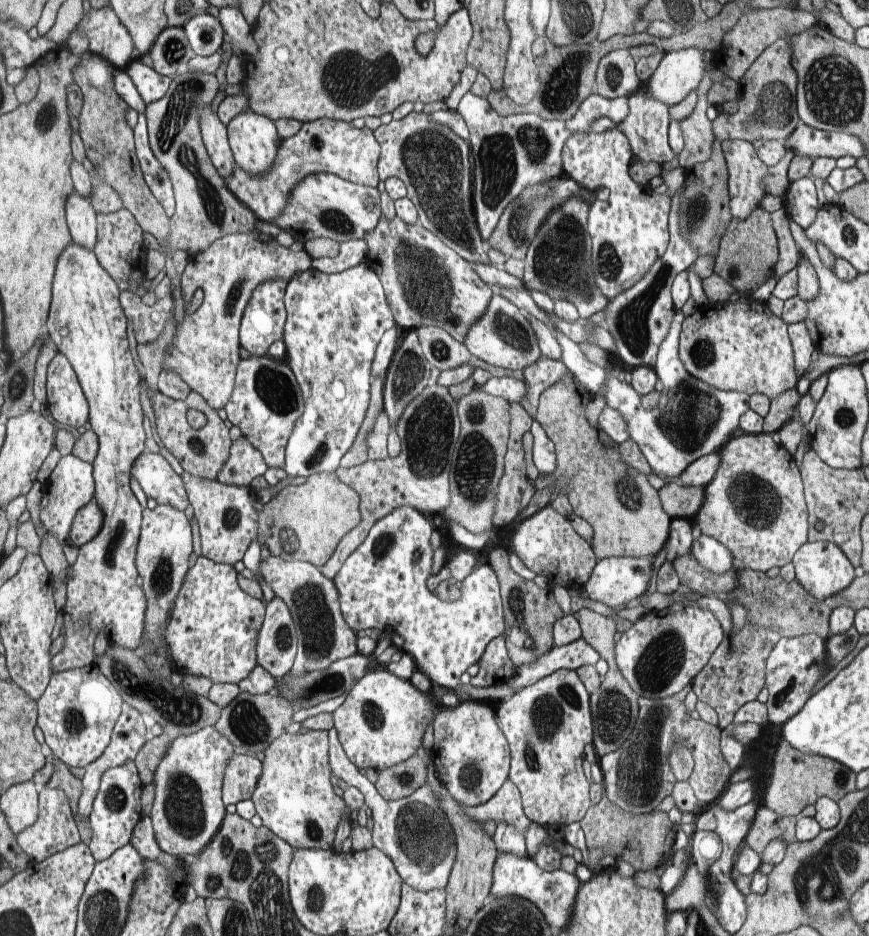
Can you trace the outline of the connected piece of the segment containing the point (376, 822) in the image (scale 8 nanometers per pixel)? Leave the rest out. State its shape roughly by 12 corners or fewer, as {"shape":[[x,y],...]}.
{"shape":[[327,732],[334,776],[360,790],[372,811],[373,846],[404,884],[445,888],[453,823],[425,784],[384,800]]}

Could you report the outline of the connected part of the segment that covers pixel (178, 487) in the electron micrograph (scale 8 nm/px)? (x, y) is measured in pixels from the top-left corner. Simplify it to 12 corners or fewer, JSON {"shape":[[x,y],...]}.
{"shape":[[141,454],[133,474],[146,498],[186,510],[185,481],[162,454]]}

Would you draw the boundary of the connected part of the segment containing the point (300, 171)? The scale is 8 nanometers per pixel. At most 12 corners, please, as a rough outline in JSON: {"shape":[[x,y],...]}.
{"shape":[[318,119],[281,141],[270,173],[236,164],[225,181],[259,220],[294,186],[332,173],[377,188],[381,143],[368,127]]}

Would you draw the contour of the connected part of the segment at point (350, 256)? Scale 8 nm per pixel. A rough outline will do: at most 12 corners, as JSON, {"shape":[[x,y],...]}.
{"shape":[[364,239],[340,243],[336,258],[313,259],[312,268],[339,273],[367,262]]}

